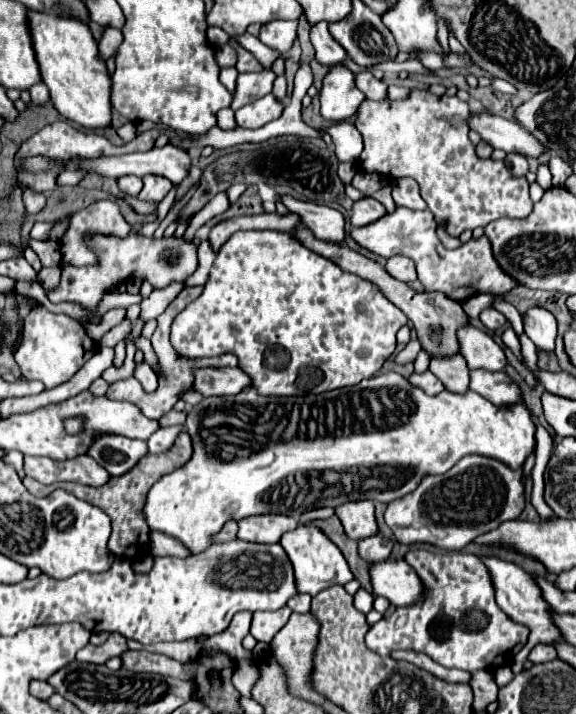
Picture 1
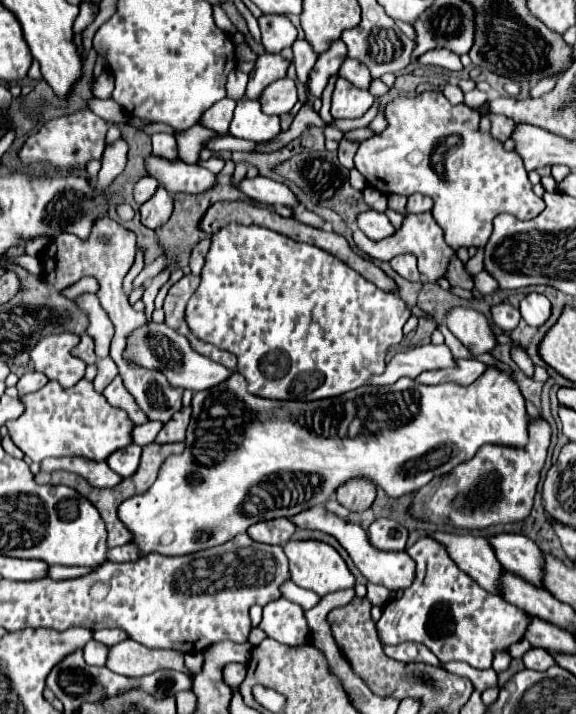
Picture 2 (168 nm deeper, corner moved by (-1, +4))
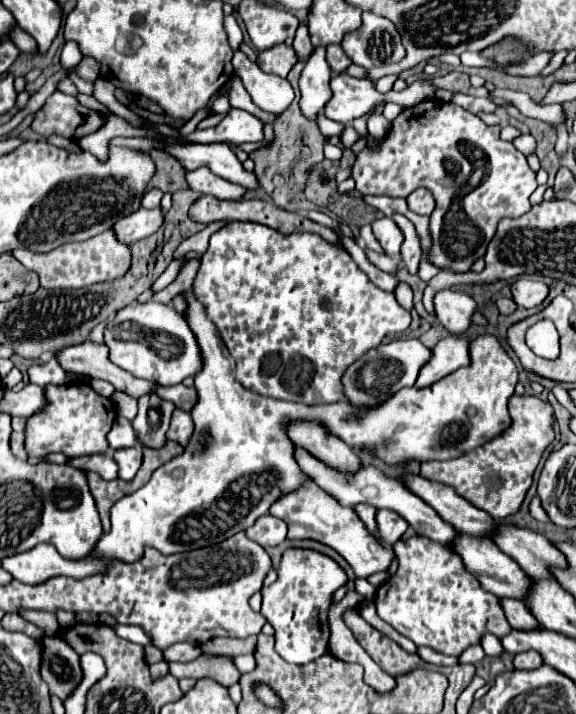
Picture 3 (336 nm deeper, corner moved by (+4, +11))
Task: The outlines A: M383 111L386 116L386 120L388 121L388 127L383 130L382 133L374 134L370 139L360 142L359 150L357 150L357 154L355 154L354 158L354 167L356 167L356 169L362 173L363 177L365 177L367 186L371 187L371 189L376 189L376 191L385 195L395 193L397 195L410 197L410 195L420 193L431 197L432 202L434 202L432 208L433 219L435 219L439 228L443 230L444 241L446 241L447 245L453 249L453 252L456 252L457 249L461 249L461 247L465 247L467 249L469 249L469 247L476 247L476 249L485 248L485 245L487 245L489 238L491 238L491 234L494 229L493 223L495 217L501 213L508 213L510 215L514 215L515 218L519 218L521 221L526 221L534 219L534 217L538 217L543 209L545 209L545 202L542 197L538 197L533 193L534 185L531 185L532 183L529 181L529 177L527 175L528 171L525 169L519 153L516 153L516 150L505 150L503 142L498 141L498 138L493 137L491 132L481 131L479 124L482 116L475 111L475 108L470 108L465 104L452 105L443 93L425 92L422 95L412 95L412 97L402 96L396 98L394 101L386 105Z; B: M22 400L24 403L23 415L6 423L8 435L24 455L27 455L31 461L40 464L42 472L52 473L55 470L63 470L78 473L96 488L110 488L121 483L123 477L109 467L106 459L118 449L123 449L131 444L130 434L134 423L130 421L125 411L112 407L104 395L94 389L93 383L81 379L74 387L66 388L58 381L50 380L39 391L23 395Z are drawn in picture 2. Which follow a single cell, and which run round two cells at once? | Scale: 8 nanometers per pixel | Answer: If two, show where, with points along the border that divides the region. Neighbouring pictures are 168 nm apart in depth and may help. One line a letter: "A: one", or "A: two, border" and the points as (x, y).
A: one
B: two, border (105, 461), (93, 460), (78, 455), (65, 455), (61, 457), (47, 457), (40, 464)

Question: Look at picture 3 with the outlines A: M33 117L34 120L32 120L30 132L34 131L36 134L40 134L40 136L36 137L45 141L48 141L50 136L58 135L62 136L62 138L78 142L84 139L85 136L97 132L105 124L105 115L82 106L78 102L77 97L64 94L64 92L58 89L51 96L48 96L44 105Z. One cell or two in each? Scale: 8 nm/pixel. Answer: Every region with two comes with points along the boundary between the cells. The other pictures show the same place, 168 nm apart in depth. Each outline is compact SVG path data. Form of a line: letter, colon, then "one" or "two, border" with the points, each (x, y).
A: one

